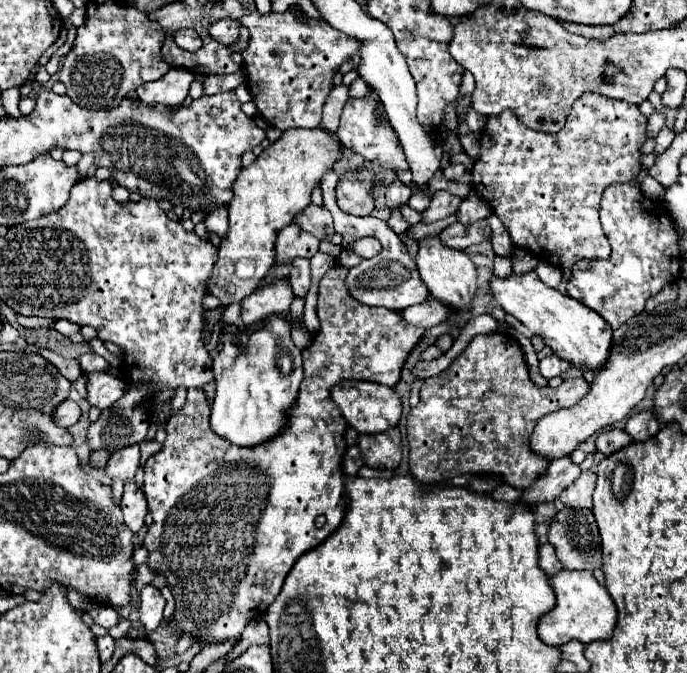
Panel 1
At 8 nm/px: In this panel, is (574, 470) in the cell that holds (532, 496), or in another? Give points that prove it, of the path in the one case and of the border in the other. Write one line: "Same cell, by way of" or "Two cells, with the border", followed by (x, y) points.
Same cell, by way of (553, 483)

